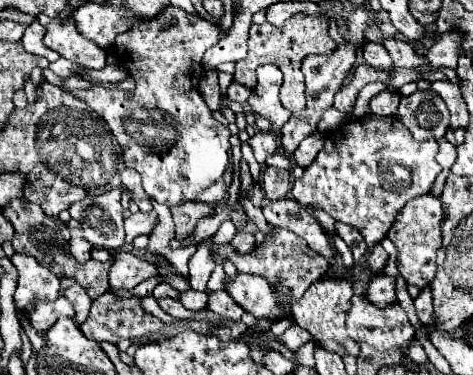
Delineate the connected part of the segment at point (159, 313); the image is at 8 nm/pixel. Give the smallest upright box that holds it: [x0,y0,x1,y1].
[140,295,174,323]

